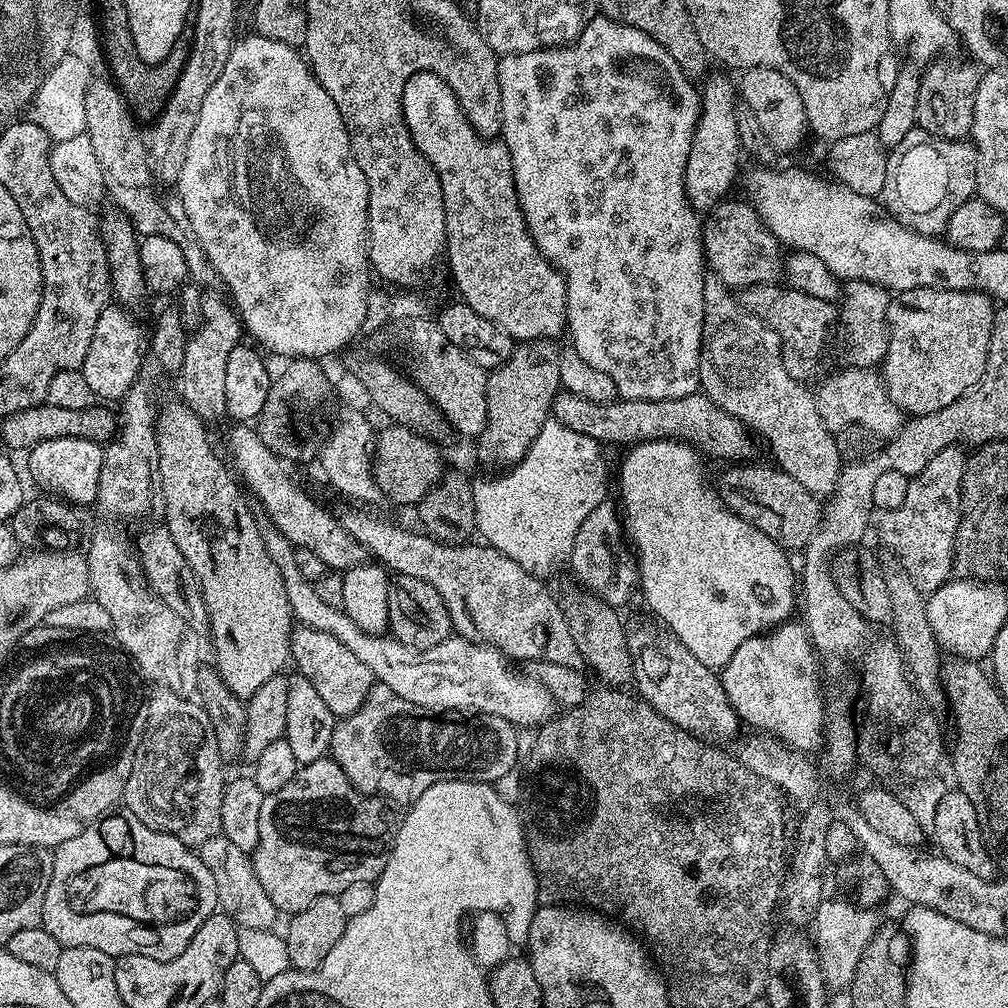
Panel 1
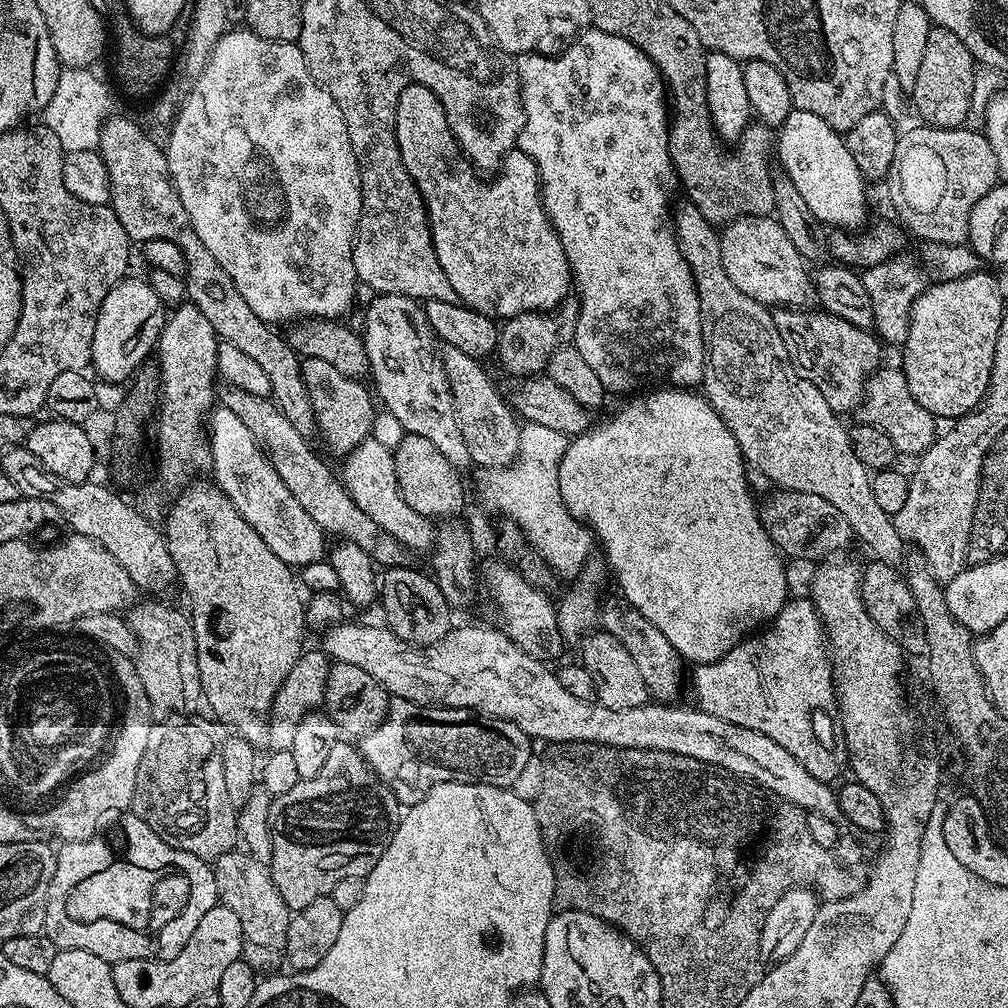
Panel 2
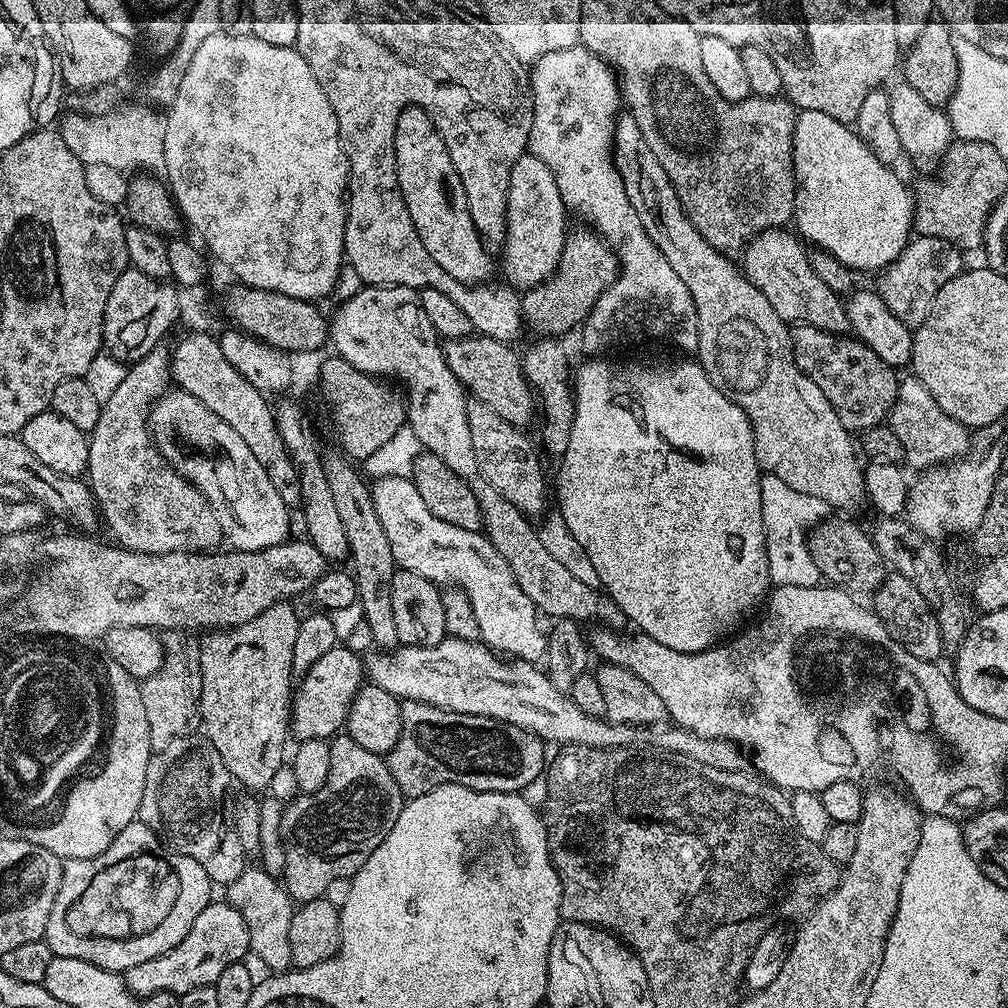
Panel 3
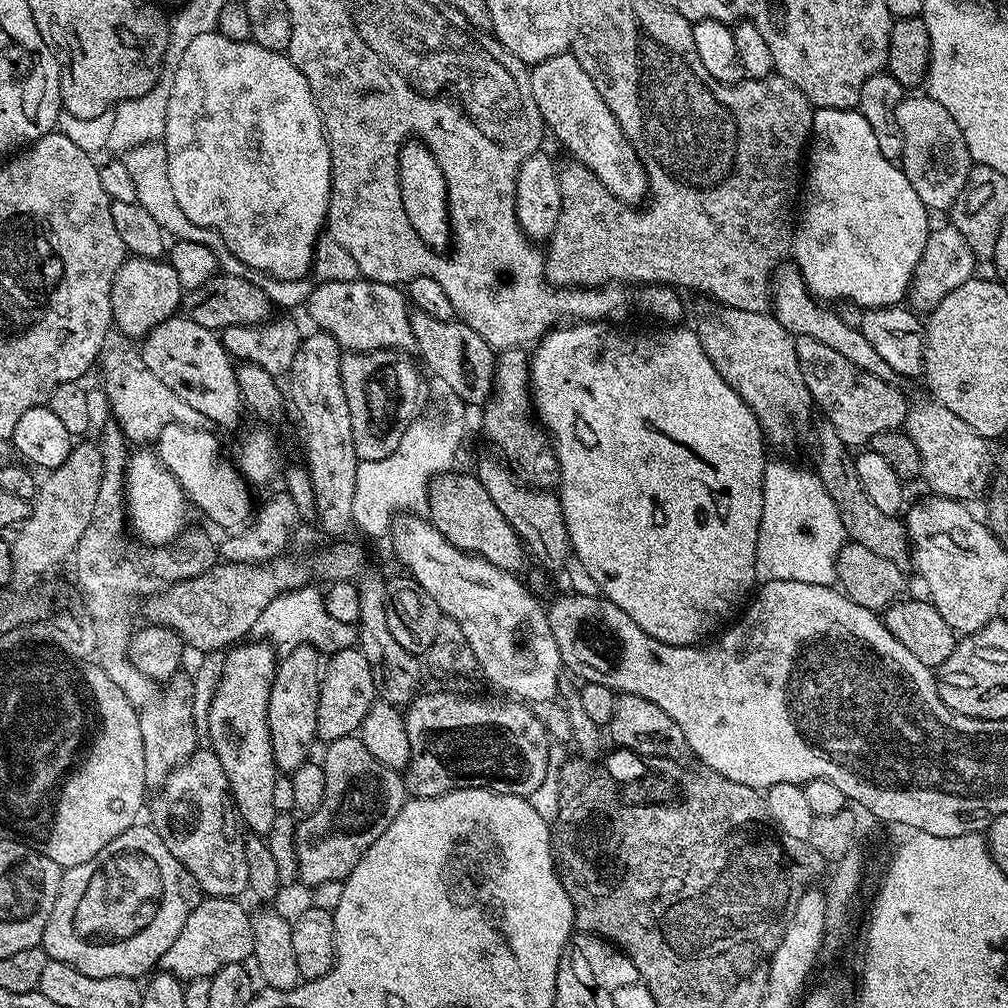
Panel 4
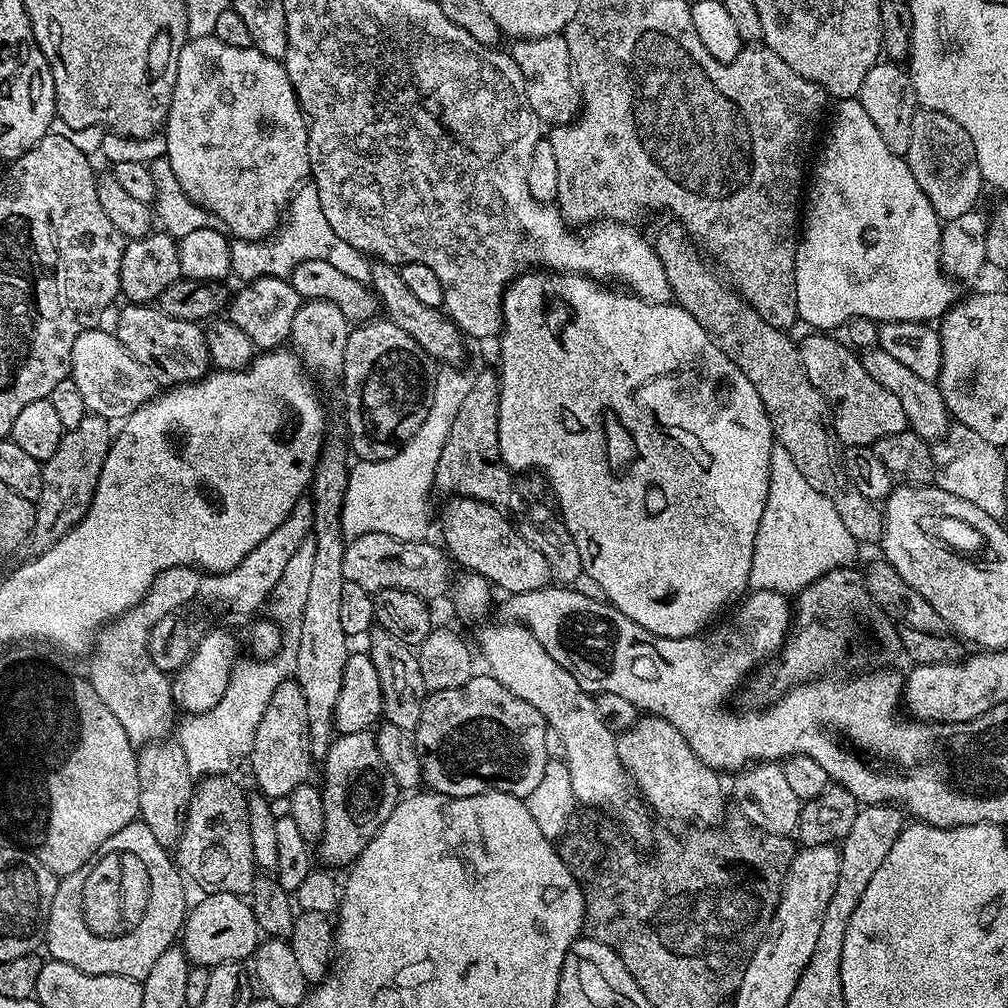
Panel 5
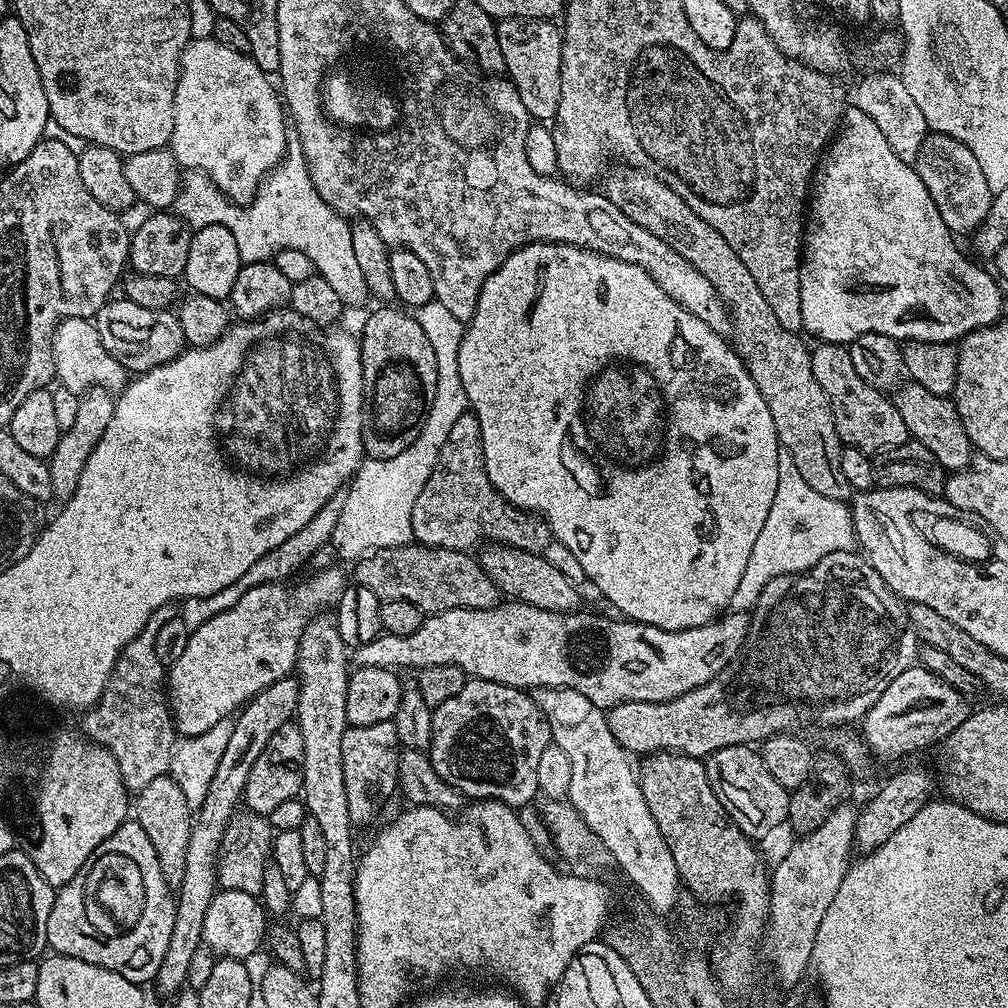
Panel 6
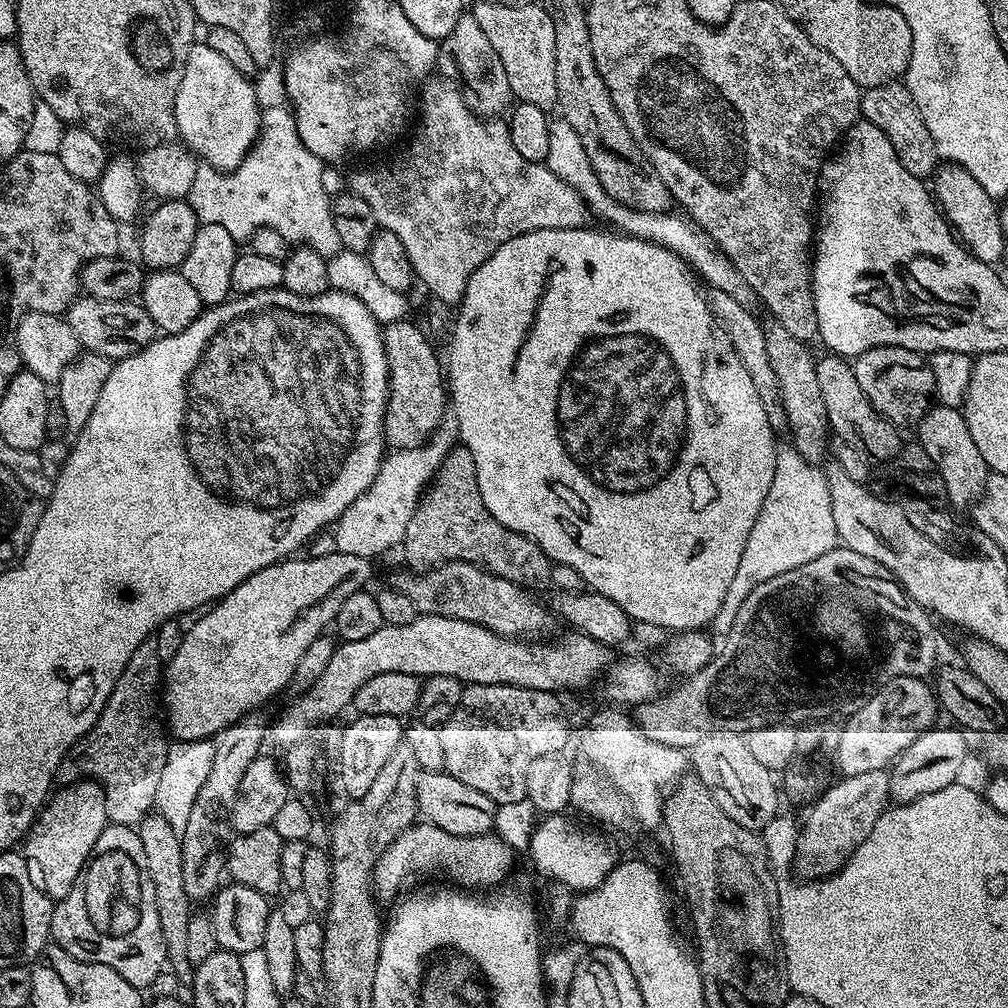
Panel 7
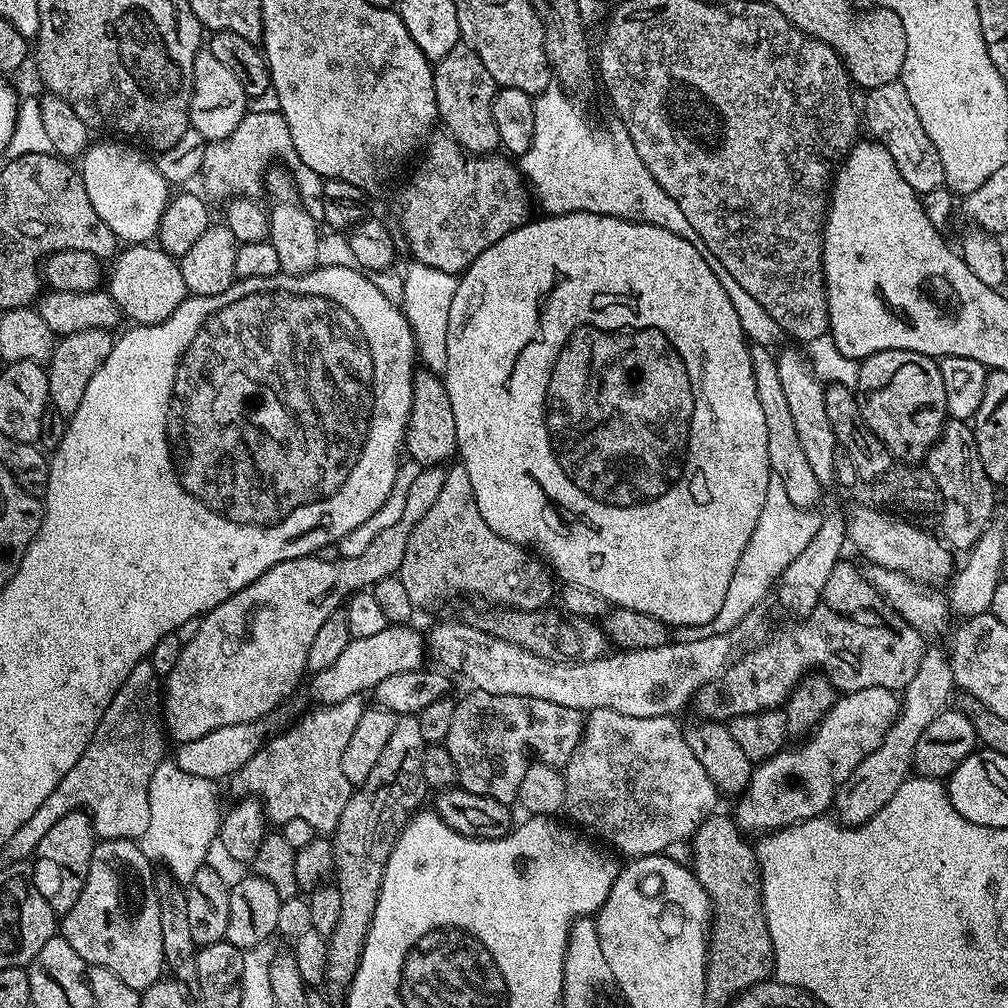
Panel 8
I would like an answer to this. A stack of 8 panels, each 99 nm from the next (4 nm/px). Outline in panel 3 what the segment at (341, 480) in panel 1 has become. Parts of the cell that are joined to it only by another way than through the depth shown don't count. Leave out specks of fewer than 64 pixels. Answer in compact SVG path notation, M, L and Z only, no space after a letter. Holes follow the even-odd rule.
M381 476L371 485L370 491L378 522L382 522L382 530L386 530L386 538L390 542L397 569L422 574L422 578L437 586L451 586L464 591L466 598L470 598L470 606L474 606L474 618L478 620L480 631L479 639L493 652L525 662L539 661L539 656L541 659L545 655L546 632L544 628L540 629L541 617L534 602L530 602L530 598L522 594L522 586L518 586L510 566L506 566L506 558L502 558L502 554L494 550L483 531L462 530L462 526L450 526L450 522L434 518L426 502L422 502L422 494L418 494L408 476Z

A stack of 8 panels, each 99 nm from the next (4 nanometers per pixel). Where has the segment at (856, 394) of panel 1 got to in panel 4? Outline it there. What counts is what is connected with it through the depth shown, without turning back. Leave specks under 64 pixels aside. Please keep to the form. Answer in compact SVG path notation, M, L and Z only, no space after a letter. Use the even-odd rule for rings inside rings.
M925 398L921 404L913 403L904 419L903 431L918 446L922 458L920 476L938 496L948 496L961 502L971 501L971 496L983 493L990 484L990 473L994 468L994 456L988 453L989 441L979 436L973 428L966 426L954 410L946 410L937 400Z

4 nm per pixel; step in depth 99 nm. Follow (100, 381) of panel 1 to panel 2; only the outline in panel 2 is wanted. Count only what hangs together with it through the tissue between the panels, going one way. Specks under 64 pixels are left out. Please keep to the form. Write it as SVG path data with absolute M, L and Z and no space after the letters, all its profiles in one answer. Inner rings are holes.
M132 279L120 280L110 290L110 294L102 298L102 306L94 322L91 367L96 368L95 375L101 381L118 385L123 385L147 361L144 359L151 352L153 355L166 319L166 305L158 298L147 279Z

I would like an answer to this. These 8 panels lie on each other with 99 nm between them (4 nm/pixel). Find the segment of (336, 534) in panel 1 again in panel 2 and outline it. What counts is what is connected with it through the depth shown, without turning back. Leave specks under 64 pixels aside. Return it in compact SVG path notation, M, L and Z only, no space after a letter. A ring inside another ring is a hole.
M213 407L206 420L206 436L210 441L210 448L212 444L212 472L216 475L214 477L216 487L228 495L238 514L242 514L242 518L246 518L246 522L250 522L250 526L258 530L258 538L262 538L262 542L266 542L266 546L270 546L270 550L274 550L274 554L278 554L278 558L282 558L282 562L286 562L289 566L303 566L325 559L324 529L318 526L318 522L314 522L314 518L310 518L310 514L306 514L306 510L302 510L302 506L298 506L294 494L286 490L286 482L278 478L278 470L274 470L274 466L258 446L254 434L246 430L242 418L238 418L238 414L234 414L234 410L229 408Z

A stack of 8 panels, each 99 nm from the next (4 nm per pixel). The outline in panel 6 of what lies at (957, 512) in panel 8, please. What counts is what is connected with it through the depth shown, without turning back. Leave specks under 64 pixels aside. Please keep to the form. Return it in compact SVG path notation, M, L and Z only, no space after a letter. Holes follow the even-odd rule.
M904 383L895 389L894 399L898 414L902 414L902 422L906 422L909 437L922 442L922 446L926 446L949 473L967 468L974 459L974 449L962 426L962 418L958 418L955 402L947 396L930 394L930 390L921 384Z

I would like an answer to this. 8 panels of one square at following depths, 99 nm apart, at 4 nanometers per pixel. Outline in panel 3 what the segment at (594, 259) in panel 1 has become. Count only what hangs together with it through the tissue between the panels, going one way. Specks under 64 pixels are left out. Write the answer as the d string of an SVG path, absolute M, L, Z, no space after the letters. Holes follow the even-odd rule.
M577 46L575 48L567 48L566 50L554 50L550 54L538 58L530 68L530 83L532 86L532 101L534 102L534 118L532 119L532 129L530 130L530 138L528 139L528 152L531 153L531 155L542 158L542 162L546 162L546 166L550 166L554 178L558 182L558 194L562 194L562 202L564 203L565 209L567 209L571 215L573 212L574 215L581 216L581 218L584 219L581 221L583 221L585 225L591 226L604 237L607 247L615 252L619 264L618 275L615 282L599 296L598 302L595 303L591 310L591 314L587 316L581 325L582 346L588 352L586 354L596 356L605 353L602 351L612 346L624 346L642 339L643 336L653 336L656 340L677 340L677 342L680 343L681 350L684 351L681 353L695 353L696 347L698 346L698 314L694 310L694 298L690 294L690 290L686 290L686 282L682 282L682 278L678 278L678 270L674 270L674 266L670 266L670 262L666 262L662 250L658 250L658 246L654 246L654 242L646 234L646 230L642 226L642 222L638 218L634 206L630 206L630 198L626 198L624 183L616 169L616 161L614 159L614 133L618 113L621 111L619 108L622 108L620 85L616 73L608 67L605 60L595 56L590 49Z

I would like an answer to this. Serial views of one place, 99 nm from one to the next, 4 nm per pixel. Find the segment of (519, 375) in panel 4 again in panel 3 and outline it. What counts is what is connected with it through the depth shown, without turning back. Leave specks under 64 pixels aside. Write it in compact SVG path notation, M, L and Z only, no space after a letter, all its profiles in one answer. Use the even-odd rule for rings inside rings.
M536 338L533 344L522 352L523 376L528 381L539 407L544 407L544 448L543 451L563 457L569 446L570 426L572 425L572 405L574 403L574 388L570 383L570 368L568 372L568 352L556 338Z

